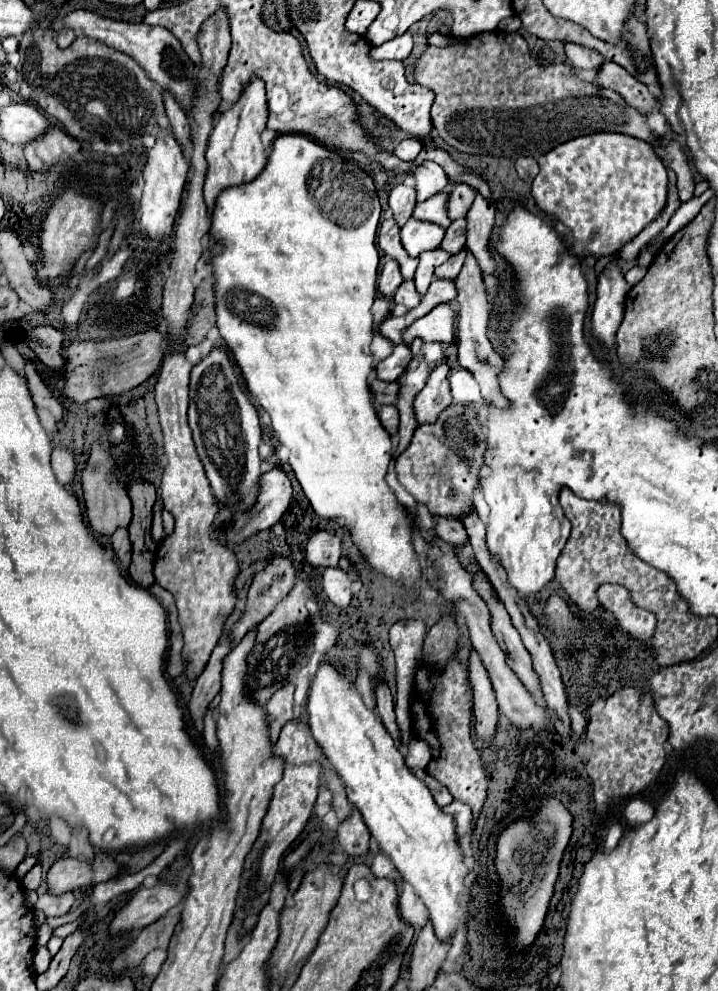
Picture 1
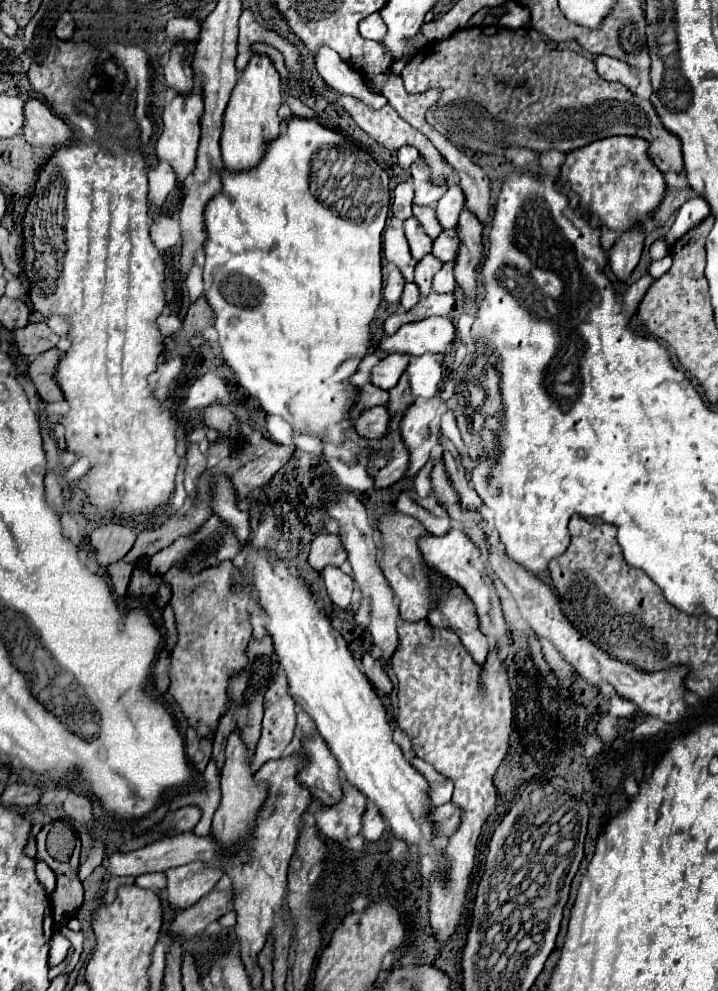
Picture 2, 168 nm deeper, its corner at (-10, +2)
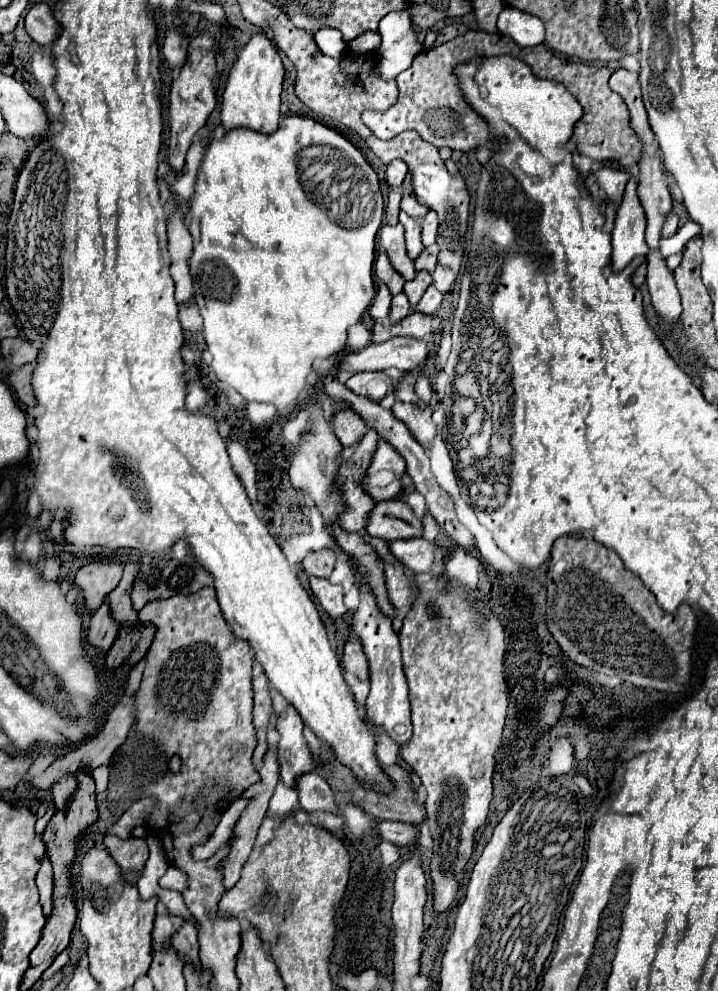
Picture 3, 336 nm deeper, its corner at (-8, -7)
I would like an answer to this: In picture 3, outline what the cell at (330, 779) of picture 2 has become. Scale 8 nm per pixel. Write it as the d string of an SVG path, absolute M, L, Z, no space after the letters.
M292 704L286 706L284 714L276 716L276 730L280 734L278 742L280 778L286 786L294 786L298 774L314 770L312 752L302 736L302 726L304 726L302 718Z

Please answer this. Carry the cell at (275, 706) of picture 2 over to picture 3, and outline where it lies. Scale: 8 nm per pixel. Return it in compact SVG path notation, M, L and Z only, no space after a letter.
M260 674L258 678L252 680L252 686L254 686L254 710L252 710L252 716L254 716L254 726L256 726L256 732L258 732L258 746L254 750L254 764L260 766L262 758L264 758L264 752L266 752L266 728L268 728L268 720L270 716L274 714L272 710L272 700L270 700L270 694L268 694L268 678L264 674Z

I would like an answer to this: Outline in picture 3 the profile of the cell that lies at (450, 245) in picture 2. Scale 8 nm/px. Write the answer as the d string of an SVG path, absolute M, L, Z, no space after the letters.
M428 246L414 260L414 268L416 268L416 272L420 272L420 270L432 272L436 268L436 262L438 262L438 246Z

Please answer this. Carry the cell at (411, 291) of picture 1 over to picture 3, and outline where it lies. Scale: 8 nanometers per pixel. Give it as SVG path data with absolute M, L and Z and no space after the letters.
M396 294L392 298L392 306L390 306L390 320L392 320L392 324L394 322L400 322L408 312L410 312L408 298L404 294Z

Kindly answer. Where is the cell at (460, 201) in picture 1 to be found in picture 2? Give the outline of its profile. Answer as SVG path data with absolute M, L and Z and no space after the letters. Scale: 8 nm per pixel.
M450 185L446 195L436 205L436 215L440 217L440 225L444 225L444 229L454 227L458 223L462 209L464 209L464 191L460 189L460 185Z

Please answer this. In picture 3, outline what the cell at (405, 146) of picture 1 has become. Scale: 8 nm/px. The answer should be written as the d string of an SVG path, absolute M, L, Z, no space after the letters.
M394 160L388 164L388 170L386 170L386 182L390 188L398 188L402 182L404 182L404 176L406 176L408 168L402 160Z

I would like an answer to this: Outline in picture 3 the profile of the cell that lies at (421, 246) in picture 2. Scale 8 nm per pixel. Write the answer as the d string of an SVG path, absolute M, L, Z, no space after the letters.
M384 224L384 226L380 228L380 232L378 232L378 244L380 244L380 248L388 254L392 268L398 270L400 276L404 276L406 280L412 280L412 278L416 276L414 262L410 262L410 258L406 258L402 224L396 224L396 226Z

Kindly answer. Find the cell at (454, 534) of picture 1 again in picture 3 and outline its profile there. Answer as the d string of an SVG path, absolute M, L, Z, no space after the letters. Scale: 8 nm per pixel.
M380 502L372 508L366 520L366 532L392 542L398 538L418 538L422 536L424 526L406 502Z

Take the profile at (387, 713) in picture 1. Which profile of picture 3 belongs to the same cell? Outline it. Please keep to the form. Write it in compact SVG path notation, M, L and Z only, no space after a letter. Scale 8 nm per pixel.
M346 642L344 644L344 656L342 656L344 668L352 674L356 674L360 680L368 680L368 662L362 654L362 646L358 642Z

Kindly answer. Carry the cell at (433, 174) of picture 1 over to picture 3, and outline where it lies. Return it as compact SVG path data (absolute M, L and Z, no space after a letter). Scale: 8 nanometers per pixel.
M406 178L406 182L402 184L402 188L404 188L406 192L402 192L400 210L404 210L404 212L406 212L408 216L412 216L412 218L422 218L422 216L428 212L428 208L420 206L418 200L414 198L414 194L410 194L410 178Z

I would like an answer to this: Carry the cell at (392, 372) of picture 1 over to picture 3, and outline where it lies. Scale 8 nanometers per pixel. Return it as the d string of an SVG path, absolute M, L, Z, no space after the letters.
M360 372L360 374L354 374L354 376L350 376L348 380L346 380L346 386L354 392L354 394L358 394L358 396L368 396L368 382L370 380L382 380L382 382L386 382L386 386L388 386L388 390L386 390L386 394L392 394L394 392L394 382L392 382L392 378L388 378L386 374L382 374L382 372Z

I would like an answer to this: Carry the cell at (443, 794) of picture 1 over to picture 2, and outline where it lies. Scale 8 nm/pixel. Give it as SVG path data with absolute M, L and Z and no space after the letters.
M414 757L410 763L412 763L412 765L426 777L426 781L430 783L430 789L432 789L430 795L432 795L432 805L434 805L434 807L444 805L444 803L448 803L448 801L452 799L454 783L452 783L448 777L440 775L430 763L422 761L420 757Z

